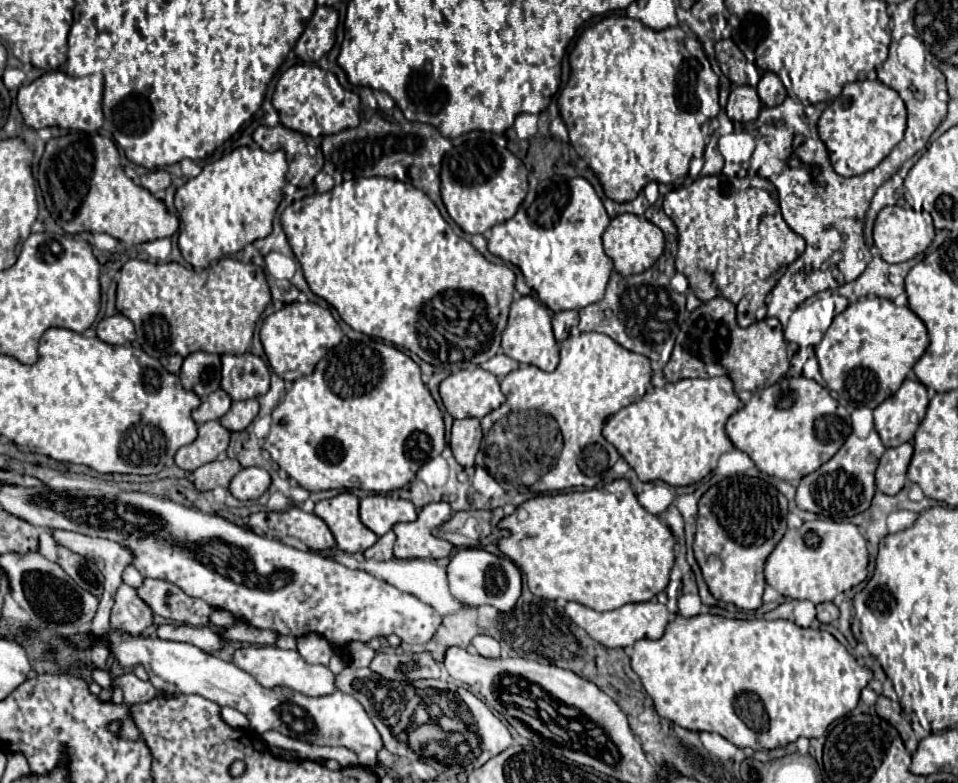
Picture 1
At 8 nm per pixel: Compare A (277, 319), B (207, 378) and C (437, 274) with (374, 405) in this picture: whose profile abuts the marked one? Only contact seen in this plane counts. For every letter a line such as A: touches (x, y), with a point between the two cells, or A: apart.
A: touches (319, 361)
B: apart
C: touches (382, 341)

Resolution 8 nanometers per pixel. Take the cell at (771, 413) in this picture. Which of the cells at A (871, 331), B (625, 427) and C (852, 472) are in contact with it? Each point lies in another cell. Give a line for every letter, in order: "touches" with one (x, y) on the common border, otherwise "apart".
A: touches (840, 402)
B: touches (725, 425)
C: touches (829, 459)

